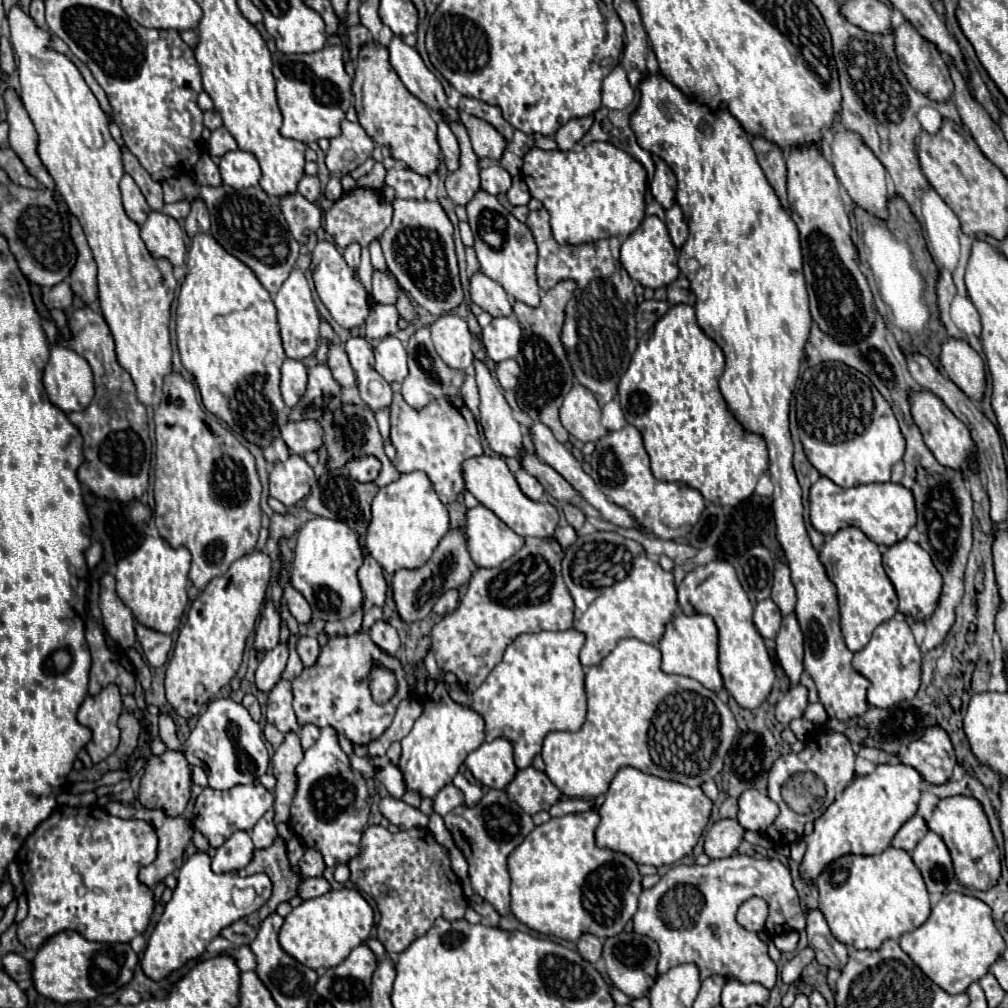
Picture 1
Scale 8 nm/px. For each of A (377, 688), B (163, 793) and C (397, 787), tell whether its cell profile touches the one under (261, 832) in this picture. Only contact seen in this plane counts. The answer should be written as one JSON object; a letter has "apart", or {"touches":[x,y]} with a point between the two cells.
{"A":"apart","B":"apart","C":"apart"}

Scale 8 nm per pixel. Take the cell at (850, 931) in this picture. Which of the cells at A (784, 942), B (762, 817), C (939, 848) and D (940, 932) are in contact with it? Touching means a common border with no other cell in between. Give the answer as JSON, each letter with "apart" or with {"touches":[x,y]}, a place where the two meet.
{"A":"apart","B":"apart","C":{"touches":[920,875]},"D":{"touches":[919,925]}}

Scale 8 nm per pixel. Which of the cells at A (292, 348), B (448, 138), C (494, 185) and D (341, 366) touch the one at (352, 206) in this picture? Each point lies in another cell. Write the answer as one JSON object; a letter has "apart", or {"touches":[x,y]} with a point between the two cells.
{"A":"apart","B":"apart","C":"apart","D":"apart"}

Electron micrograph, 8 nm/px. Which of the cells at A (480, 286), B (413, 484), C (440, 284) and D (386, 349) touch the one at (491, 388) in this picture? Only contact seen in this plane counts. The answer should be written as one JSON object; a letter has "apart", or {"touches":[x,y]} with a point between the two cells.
{"A":"apart","B":"apart","C":"apart","D":"apart"}

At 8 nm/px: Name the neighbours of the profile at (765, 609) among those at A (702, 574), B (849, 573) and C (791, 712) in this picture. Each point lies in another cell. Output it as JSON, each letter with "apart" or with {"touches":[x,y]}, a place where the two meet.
{"A":{"touches":[754,625]},"B":"apart","C":"apart"}

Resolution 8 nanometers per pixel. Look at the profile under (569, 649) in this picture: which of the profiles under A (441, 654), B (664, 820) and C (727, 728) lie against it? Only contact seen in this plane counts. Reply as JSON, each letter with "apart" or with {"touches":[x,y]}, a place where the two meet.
{"A":{"touches":[510,643]},"B":"apart","C":{"touches":[582,722]}}

